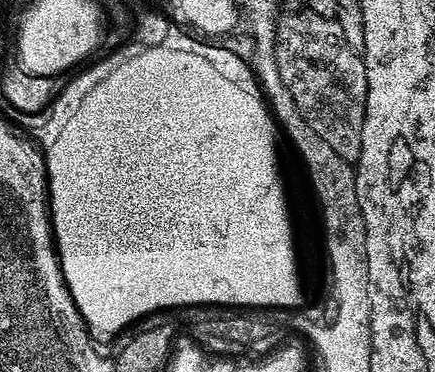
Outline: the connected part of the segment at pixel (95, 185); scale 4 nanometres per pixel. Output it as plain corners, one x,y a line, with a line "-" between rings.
166,21
166,23
164,23
164,25
166,25
166,33
164,33
164,37
162,37
162,39
160,39
160,41
158,41
158,43
144,43
144,45
142,45
142,47
140,47
140,49
134,49
134,51
136,51
136,53
132,53
132,57
124,57
124,59
122,59
122,57
120,57
120,55
116,55
116,57
114,57
114,59
110,59
110,61
106,61
106,63
104,63
104,65
100,65
100,67
96,67
96,69
94,69
94,71
92,71
92,73
88,73
88,75
84,75
84,77
80,77
80,79
78,79
78,81
76,81
76,83
72,83
72,85
68,85
68,87
66,87
66,89
64,89
64,91
62,91
62,93
60,93
60,95
58,95
58,99
56,99
56,103
54,103
54,111
56,111
56,105
58,105
58,107
74,107
74,111
72,111
72,113
70,113
70,119
68,119
68,123
66,123
66,127
64,127
64,131
62,131
62,135
60,135
60,139
58,139
58,141
56,141
56,145
54,145
54,149
52,149
52,155
50,155
50,156
49,156
49,157
48,157
48,158
46,158
46,160
45,160
45,161
46,161
46,178
47,178
47,180
48,180
48,214
49,214
49,216
50,216
50,218
51,218
51,220
52,220
52,234
53,234
53,236
54,236
54,238
55,238
55,240
56,240
56,250
57,250
57,253
58,253
58,257
59,257
59,260
60,260
60,266
61,266
61,268
62,268
62,277
63,277
63,279
65,279
65,280
66,280
66,286
67,286
67,287
69,287
69,288
70,288
70,296
71,296
71,297
73,297
73,299
74,299
74,303
82,303
82,311
86,311
86,319
90,319
90,323
91,323
91,324
92,324
92,326
94,326
94,339
95,339
95,338
96,338
96,337
104,337
104,336
106,336
106,335
110,335
110,334
111,334
111,333
112,333
112,332
114,332
114,331
118,331
118,327
122,327
122,323
126,323
126,319
135,319
135,317
136,317
136,316
137,316
137,315
138,315
138,311
142,311
142,312
143,312
143,313
144,313
144,314
146,314
146,315
148,315
148,314
151,314
151,313
158,313
158,312
161,312
161,311
162,311
162,310
163,310
163,309
169,309
169,308
170,308
170,307
171,307
171,305
172,305
172,304
173,304
173,303
179,303
179,304
180,304
180,305
181,305
181,307
182,307
182,306
183,306
183,305
184,305
184,301
185,301
185,299
234,299
234,303
294,303
294,302
295,302
295,301
296,301
296,300
297,300
297,299
298,299
298,287
294,287
294,267
290,267
290,235
286,235
286,215
282,215
282,191
278,191
278,175
274,175
274,155
275,155
275,154
276,154
276,152
278,152
278,150
279,150
279,148
278,148
278,147
277,147
277,146
276,146
276,143
274,143
274,131
273,131
273,129
272,129
272,128
270,128
270,126
272,126
272,125
273,125
273,126
275,126
275,123
276,123
276,120
275,120
275,118
274,118
274,116
273,116
273,114
272,114
272,112
271,112
271,110
270,110
270,108
269,108
269,106
267,106
267,104
266,104
266,103
265,103
265,102
263,102
263,100
262,100
262,99
261,99
261,98
259,98
259,96
258,96
258,99
259,99
259,100
258,100
258,99
257,99
257,97
256,97
256,96
254,96
254,93
256,93
256,95
257,95
257,91
258,91
258,89
257,89
257,86
256,86
256,83
255,83
255,80
254,80
254,78
255,78
255,74
254,74
254,69
253,69
253,66
250,66
250,65
246,65
246,67
244,67
244,68
242,68
242,65
241,65
241,63
240,63
240,62
239,62
239,61
238,61
238,60
236,60
236,59
232,59
232,58
230,58
230,57
228,57
228,58
224,58
224,53
225,53
225,51
226,51
226,48
228,48
228,47
227,47
227,44
226,44
226,43
225,43
225,42
219,42
219,41
217,41
217,39
212,39
212,37
204,37
204,27
200,27
200,25
190,25
190,21

